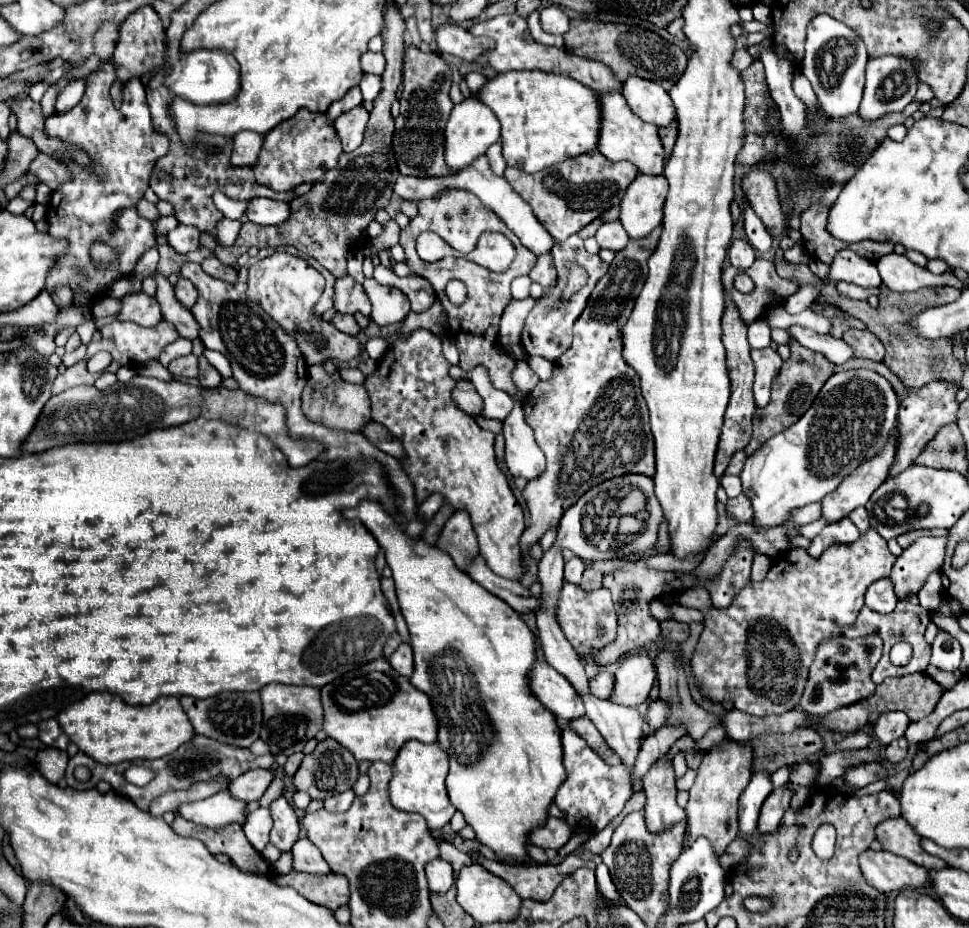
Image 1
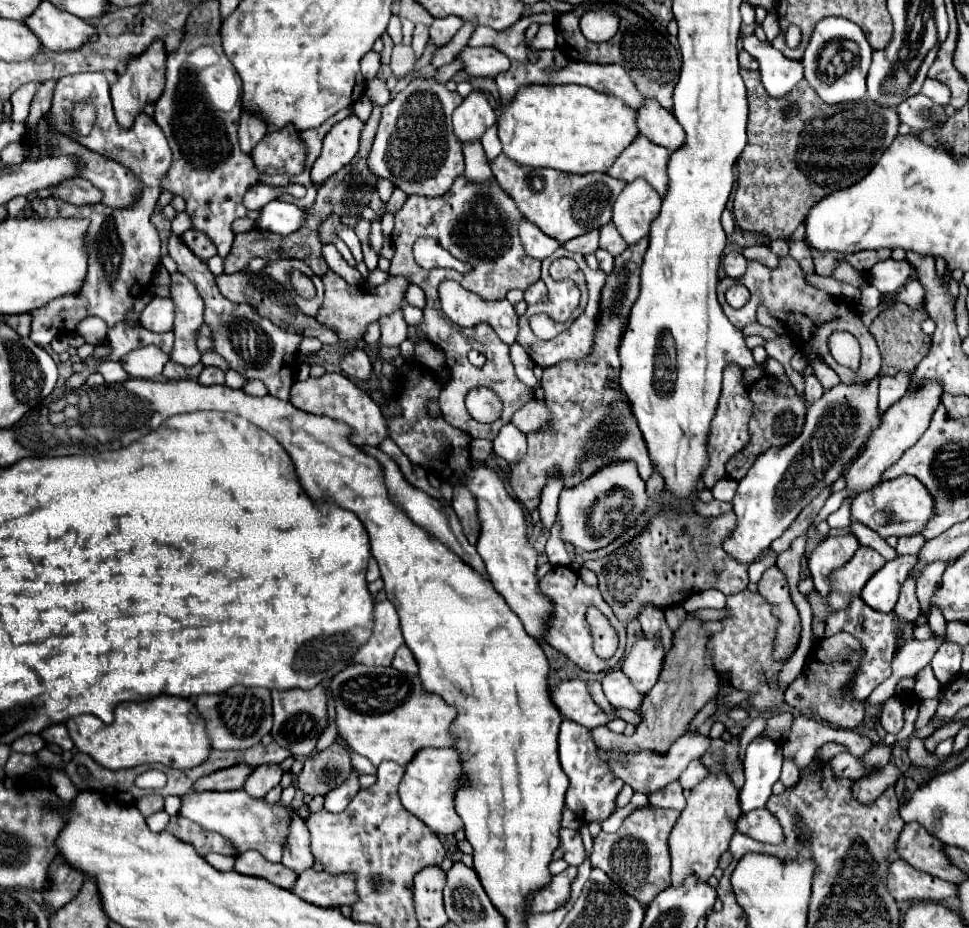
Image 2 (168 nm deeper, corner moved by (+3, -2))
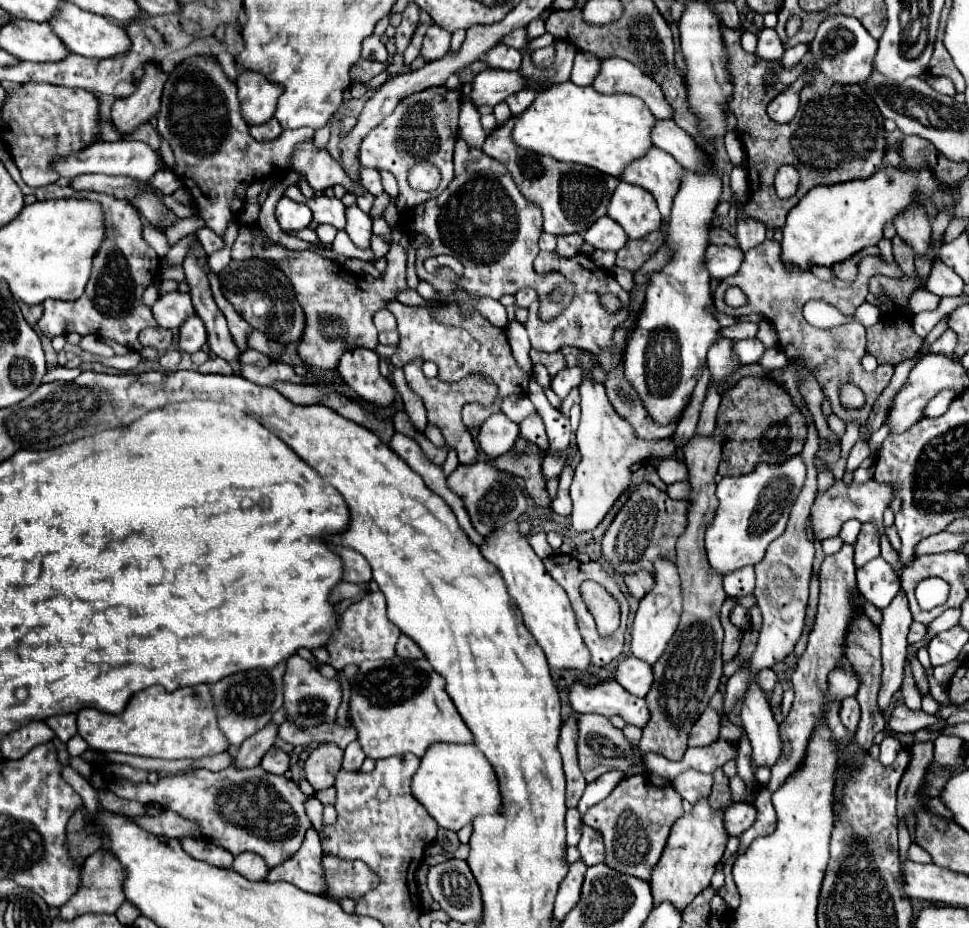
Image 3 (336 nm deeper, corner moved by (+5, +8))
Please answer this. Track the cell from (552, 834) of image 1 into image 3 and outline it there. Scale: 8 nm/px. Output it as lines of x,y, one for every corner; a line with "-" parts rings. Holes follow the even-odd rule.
586,825
582,827
582,839
578,843
578,849
580,849
582,861
588,867
604,863
604,859
606,859
606,855
604,855
604,841
602,841
600,833
590,829
590,827
586,827

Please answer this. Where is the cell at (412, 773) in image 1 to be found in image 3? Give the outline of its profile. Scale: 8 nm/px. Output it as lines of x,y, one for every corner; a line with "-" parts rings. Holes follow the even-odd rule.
432,745
422,757
420,769
412,777
412,793
436,819
436,823
450,831
460,831
478,815
498,815
502,807
500,787
494,769
474,745

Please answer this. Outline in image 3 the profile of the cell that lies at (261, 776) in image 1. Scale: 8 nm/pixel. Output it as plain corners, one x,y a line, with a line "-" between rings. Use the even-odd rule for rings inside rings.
274,747
270,749
264,759
262,759
262,769
268,771
268,773
274,773
274,775
284,775
288,769
290,769
290,755
284,753
282,749

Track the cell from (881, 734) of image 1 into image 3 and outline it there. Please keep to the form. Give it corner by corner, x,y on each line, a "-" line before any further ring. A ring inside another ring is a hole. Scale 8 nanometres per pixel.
896,705
894,711
890,713
888,727
896,733
916,733
924,727
932,727
938,723
938,717
920,711
912,711
906,705

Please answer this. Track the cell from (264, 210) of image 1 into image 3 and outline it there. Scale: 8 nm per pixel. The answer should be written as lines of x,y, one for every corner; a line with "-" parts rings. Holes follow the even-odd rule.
282,197
276,207
276,219
284,231
300,231
310,225
312,211
304,203
296,203
288,197

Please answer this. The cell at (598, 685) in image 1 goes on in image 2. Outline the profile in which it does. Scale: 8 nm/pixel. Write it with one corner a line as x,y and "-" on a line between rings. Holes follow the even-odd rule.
610,669
602,677
602,691
612,707
638,709
642,703
642,695
630,685
628,677
620,669

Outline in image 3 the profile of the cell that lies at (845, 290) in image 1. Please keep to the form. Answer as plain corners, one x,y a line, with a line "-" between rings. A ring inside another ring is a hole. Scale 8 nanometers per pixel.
922,289
922,291
916,291
912,297
910,297
910,309
914,313
920,313
920,311
932,311
940,305
940,297

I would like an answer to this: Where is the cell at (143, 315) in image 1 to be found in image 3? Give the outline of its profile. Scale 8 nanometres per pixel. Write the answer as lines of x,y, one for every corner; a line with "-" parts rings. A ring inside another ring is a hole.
172,291
172,293
160,295
160,299
152,305
152,313
160,327
178,329
190,315
194,315
194,305
188,293

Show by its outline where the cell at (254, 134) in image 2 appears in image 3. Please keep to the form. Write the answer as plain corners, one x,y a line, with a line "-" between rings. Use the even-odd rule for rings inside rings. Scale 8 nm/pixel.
242,71
238,75
236,87
238,99
242,101
242,117
246,123
266,123
274,117
276,101
282,93
278,83
268,83
264,75
258,75
258,71

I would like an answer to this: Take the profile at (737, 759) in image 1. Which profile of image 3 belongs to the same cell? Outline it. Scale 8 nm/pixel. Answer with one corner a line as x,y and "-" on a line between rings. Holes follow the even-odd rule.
700,799
698,803
694,803
692,813
684,815
682,819
678,819
678,823
674,823
668,843
664,847
662,859
654,867
652,879
650,879
654,905
662,901
670,901
674,903
674,907
678,907
678,911
684,911
694,901
694,897
710,885
710,879
724,855
726,841
728,841
722,815
724,811
714,813
708,801

